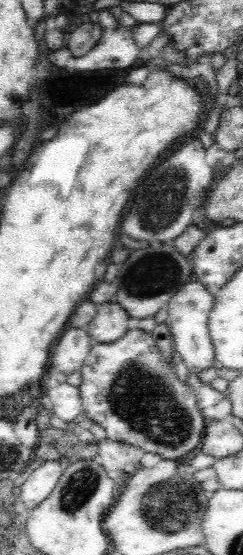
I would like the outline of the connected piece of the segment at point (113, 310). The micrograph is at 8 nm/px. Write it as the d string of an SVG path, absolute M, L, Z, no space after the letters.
M118 302L99 304L94 319L87 327L88 336L98 343L110 343L120 339L128 331L129 317Z

